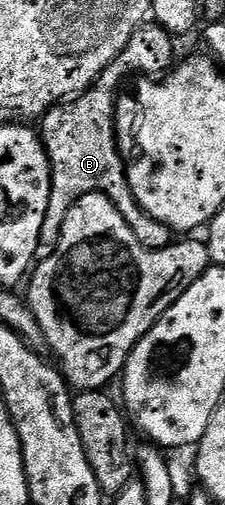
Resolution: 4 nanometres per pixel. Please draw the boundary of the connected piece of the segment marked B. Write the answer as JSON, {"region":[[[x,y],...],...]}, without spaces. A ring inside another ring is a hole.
{"region":[[[154,22],[144,23],[129,38],[129,44],[95,83],[79,96],[54,104],[41,117],[41,139],[47,149],[47,157],[51,163],[51,201],[45,214],[45,222],[41,226],[41,238],[37,242],[36,261],[49,258],[57,250],[57,242],[61,234],[61,226],[65,222],[65,214],[77,201],[90,192],[104,192],[121,210],[125,222],[137,234],[137,242],[146,248],[166,248],[172,243],[173,233],[161,222],[144,212],[142,206],[135,201],[135,195],[127,181],[127,170],[123,167],[123,158],[119,155],[119,145],[115,138],[115,104],[119,101],[123,79],[134,72],[143,72],[144,77],[159,78],[176,63],[175,44],[172,33]]]}

